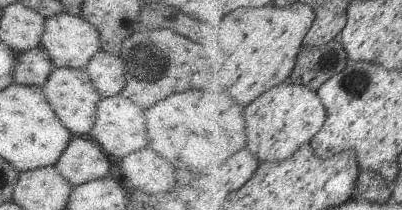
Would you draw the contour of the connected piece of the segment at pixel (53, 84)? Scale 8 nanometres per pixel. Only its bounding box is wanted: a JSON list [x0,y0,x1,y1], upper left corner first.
[42,68,101,137]

